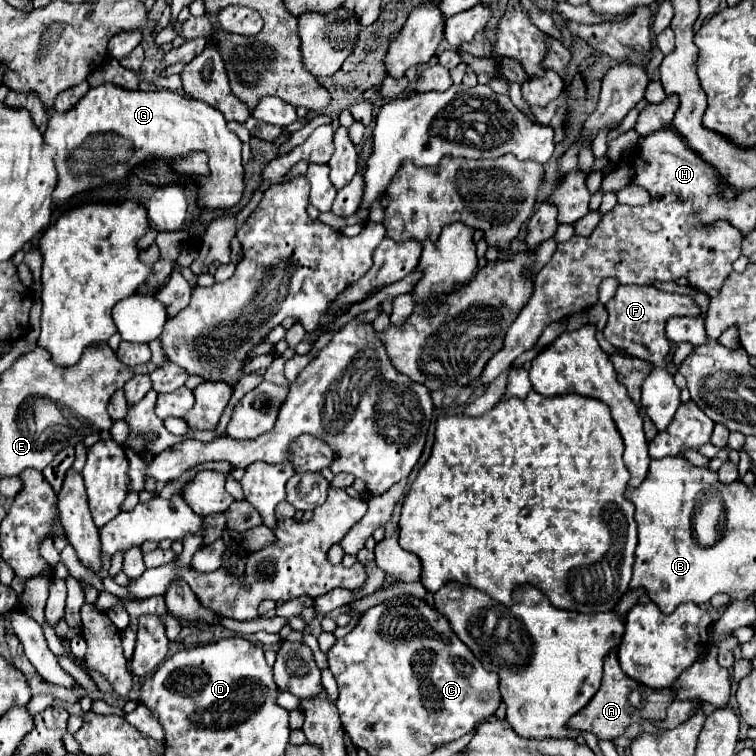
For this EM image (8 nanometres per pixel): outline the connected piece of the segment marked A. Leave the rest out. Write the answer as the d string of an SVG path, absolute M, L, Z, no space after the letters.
M611 652L605 658L605 674L603 674L601 688L591 698L591 702L569 720L567 728L593 732L599 740L615 740L633 722L641 722L641 720L665 720L665 710L667 710L667 706L671 702L673 702L671 690L661 690L659 692L659 690L647 688L645 684L641 684L641 682L631 680L629 676L625 676L625 672L619 666L617 652Z

